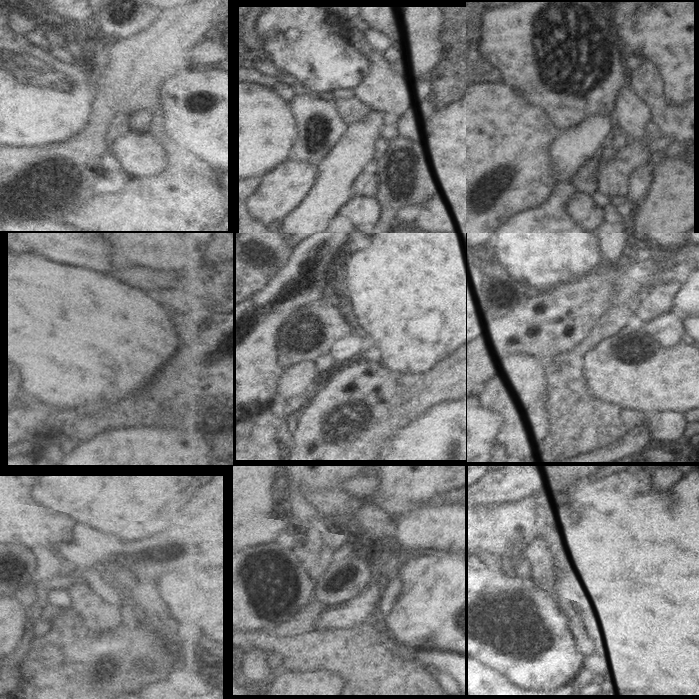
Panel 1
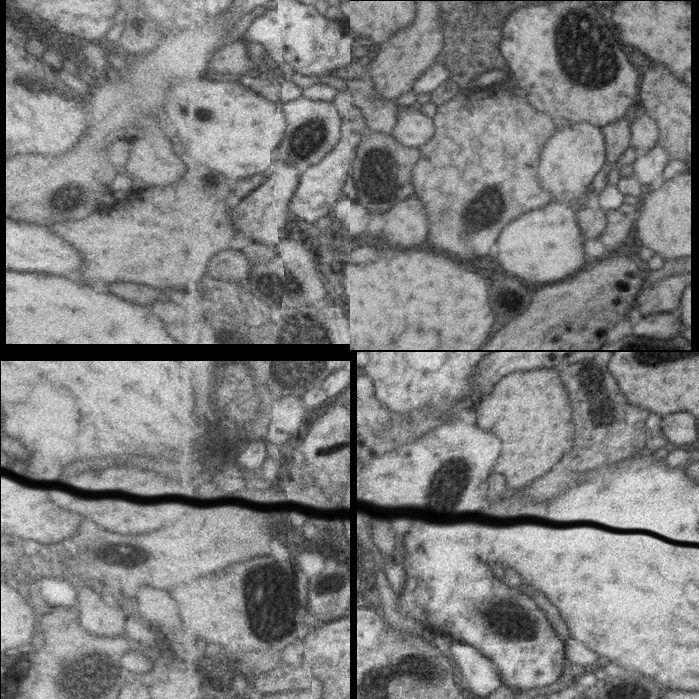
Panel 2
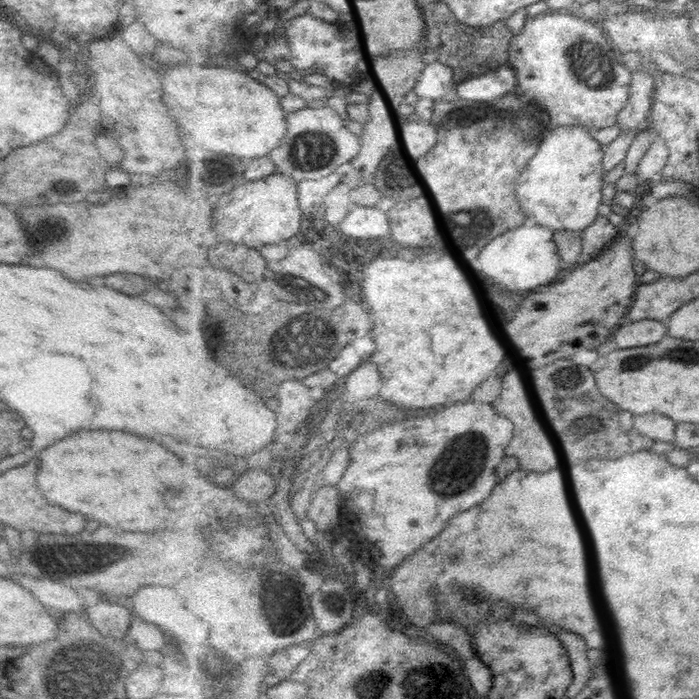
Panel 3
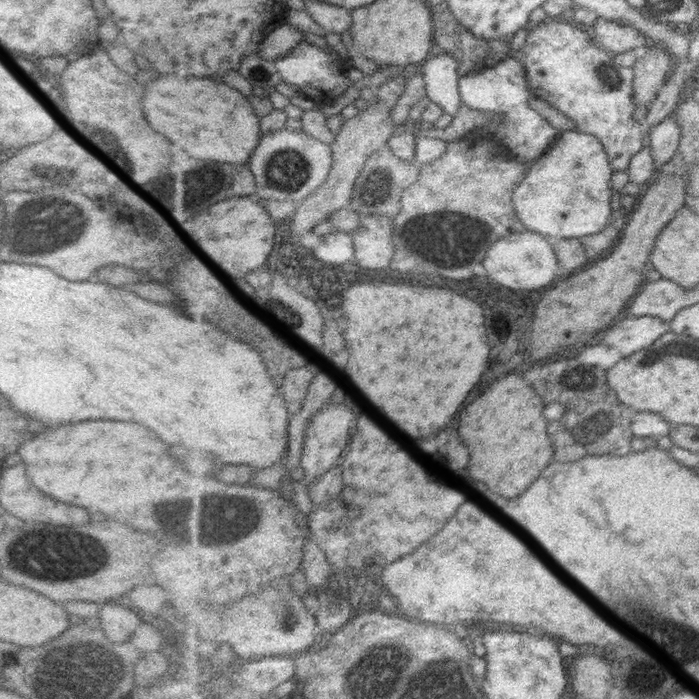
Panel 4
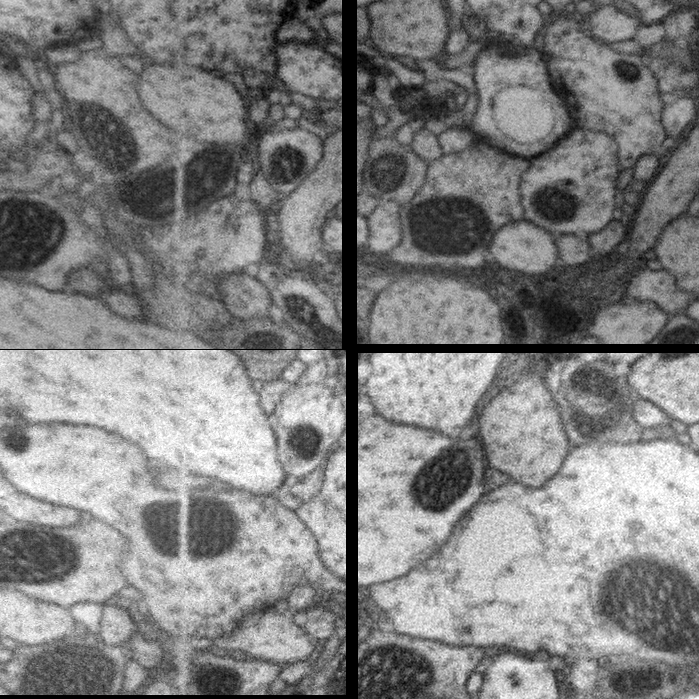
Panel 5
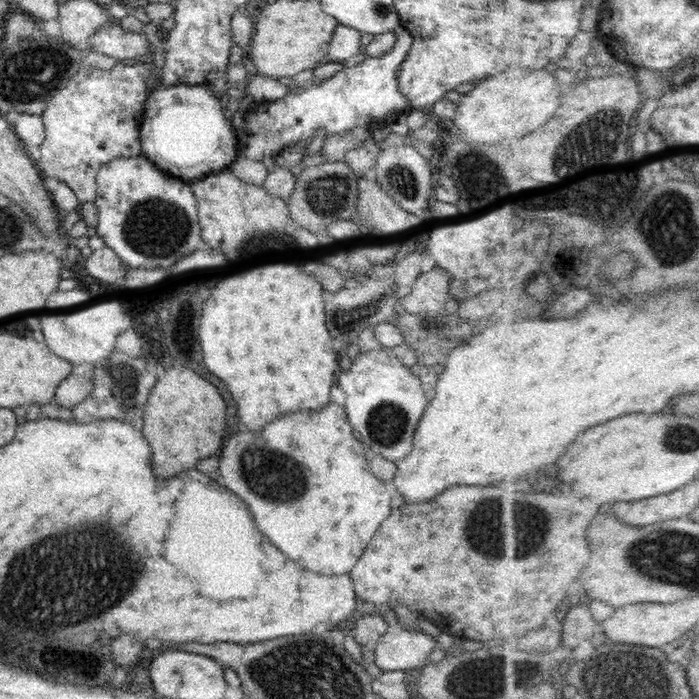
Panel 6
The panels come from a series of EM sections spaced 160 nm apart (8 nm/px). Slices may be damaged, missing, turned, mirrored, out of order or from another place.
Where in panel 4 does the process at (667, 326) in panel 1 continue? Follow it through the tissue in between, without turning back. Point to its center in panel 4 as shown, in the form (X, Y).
(634, 333)

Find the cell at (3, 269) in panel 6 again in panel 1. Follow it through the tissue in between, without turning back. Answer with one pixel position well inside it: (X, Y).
(680, 200)

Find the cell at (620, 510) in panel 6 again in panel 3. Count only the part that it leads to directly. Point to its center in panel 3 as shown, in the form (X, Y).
(13, 498)

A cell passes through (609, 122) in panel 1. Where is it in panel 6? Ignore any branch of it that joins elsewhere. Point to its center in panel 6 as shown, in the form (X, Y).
(143, 217)

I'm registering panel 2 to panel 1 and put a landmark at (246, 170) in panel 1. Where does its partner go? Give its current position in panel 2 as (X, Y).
(245, 176)

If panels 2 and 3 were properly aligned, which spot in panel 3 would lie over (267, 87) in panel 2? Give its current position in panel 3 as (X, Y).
(272, 77)

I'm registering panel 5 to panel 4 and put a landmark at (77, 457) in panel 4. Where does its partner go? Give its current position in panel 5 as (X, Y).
(64, 462)

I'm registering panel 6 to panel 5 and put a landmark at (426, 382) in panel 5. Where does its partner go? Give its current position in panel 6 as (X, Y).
(275, 359)

